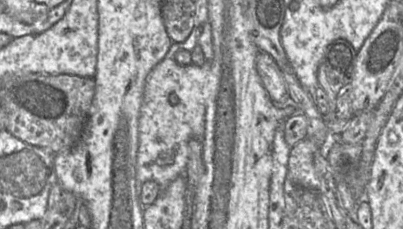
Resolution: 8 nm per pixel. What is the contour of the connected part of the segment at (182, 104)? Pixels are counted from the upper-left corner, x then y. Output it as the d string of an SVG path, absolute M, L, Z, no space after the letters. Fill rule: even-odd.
M202 25L194 26L189 37L184 42L172 42L164 59L152 69L147 77L138 124L139 146L136 161L136 181L140 203L141 185L144 182L149 180L155 181L163 190L177 177L185 175L189 154L189 141L192 138L202 140L204 136L211 64L205 59L205 63L202 66L194 64L182 66L175 59L178 51L186 50L191 52L193 50L201 34L201 28Z

